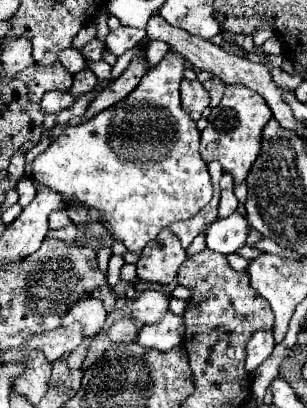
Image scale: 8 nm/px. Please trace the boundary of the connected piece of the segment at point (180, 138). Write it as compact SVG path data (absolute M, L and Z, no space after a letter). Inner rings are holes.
M168 52L158 66L146 72L130 96L78 126L66 126L64 132L32 162L34 180L60 192L70 206L86 204L100 210L106 216L112 234L132 252L140 252L168 224L200 212L212 198L210 174L206 162L198 154L200 130L180 106L178 86L184 78L182 72L182 58Z

